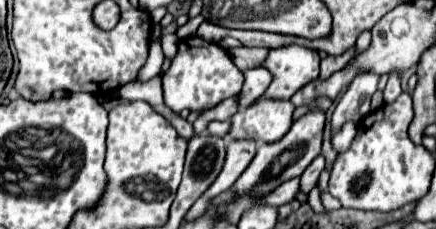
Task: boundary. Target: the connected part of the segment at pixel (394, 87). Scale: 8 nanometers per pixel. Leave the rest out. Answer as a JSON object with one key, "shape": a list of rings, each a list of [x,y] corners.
{"shape":[[[391,72],[391,76],[389,76],[389,82],[387,82],[385,90],[383,90],[383,100],[385,100],[385,104],[389,104],[389,102],[397,100],[397,96],[399,96],[401,92],[403,92],[403,90],[401,90],[399,76],[397,76],[397,72]]]}

